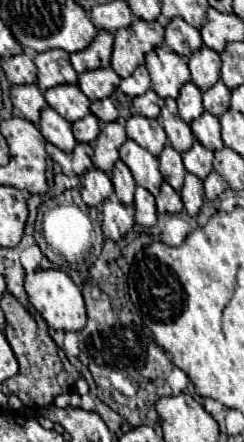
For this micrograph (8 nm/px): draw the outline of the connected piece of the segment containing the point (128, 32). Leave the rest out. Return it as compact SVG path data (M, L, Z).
M133 20L129 28L115 32L111 66L121 76L127 78L137 66L145 62L145 54L163 44L163 26L159 22Z

